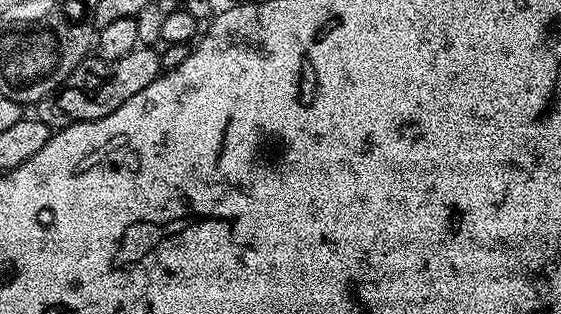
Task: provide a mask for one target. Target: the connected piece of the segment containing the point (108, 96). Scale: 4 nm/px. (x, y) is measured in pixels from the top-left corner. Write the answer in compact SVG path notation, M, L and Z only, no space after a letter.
M137 47L130 51L130 55L113 61L103 61L101 57L93 56L81 61L79 67L64 80L59 89L36 102L34 116L53 131L74 123L102 119L118 111L118 107L126 103L126 99L150 87L150 83L154 83L154 79L161 72L160 53L152 47Z

